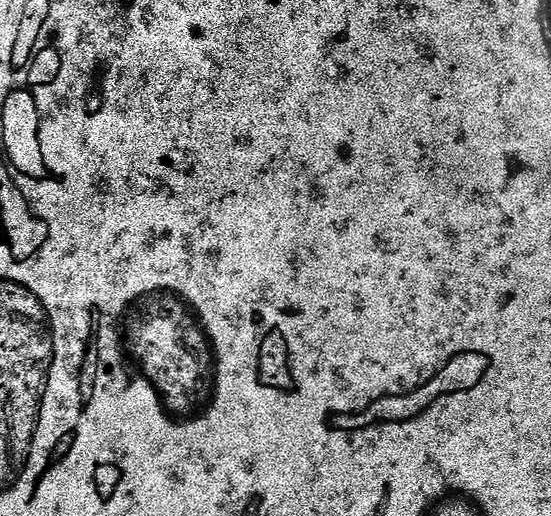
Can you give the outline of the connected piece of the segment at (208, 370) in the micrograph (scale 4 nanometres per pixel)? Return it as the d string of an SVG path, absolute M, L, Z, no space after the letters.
M148 290L148 294L136 294L136 298L120 310L120 318L116 318L120 362L124 362L128 378L148 382L148 390L152 390L156 402L160 402L160 414L164 414L172 426L192 426L192 422L208 418L212 406L216 406L216 398L220 398L220 350L216 350L216 338L210 335L212 330L208 330L204 314L200 314L200 310L192 306L192 298L184 298L180 290Z

